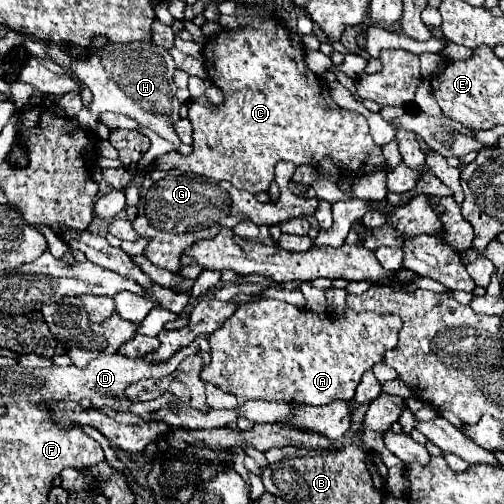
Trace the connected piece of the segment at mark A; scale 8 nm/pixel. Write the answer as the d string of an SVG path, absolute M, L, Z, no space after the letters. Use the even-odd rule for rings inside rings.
M258 300L240 304L222 328L208 336L212 362L204 366L200 380L236 396L238 404L248 400L304 402L326 406L334 400L352 400L364 372L384 362L384 352L396 348L402 328L400 316L354 312L312 314L280 300Z

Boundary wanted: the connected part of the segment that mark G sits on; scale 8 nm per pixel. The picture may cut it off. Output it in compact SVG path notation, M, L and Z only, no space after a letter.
M280 161L276 165L276 184L280 186L280 200L276 204L260 204L252 194L244 190L236 190L230 182L210 182L200 178L198 174L164 174L150 170L144 176L140 188L138 216L132 220L132 228L140 238L148 238L148 246L144 256L154 264L172 274L180 272L180 258L186 248L196 244L198 240L208 240L216 236L220 228L234 228L242 220L252 220L254 224L280 224L284 220L312 216L318 208L316 198L298 198L292 194L290 182L296 170L291 162Z

